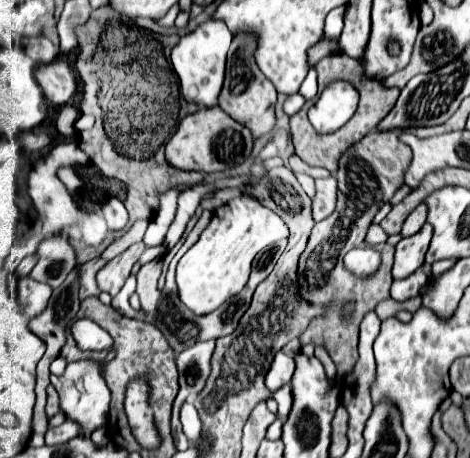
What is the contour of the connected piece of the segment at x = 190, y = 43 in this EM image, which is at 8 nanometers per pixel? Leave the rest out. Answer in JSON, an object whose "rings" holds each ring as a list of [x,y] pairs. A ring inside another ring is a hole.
{"rings":[[[207,20],[199,24],[193,32],[179,38],[171,50],[171,64],[181,82],[181,94],[187,102],[199,106],[217,106],[217,96],[225,78],[225,58],[231,44],[231,32],[221,20]]]}

